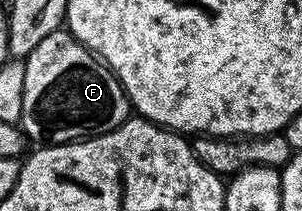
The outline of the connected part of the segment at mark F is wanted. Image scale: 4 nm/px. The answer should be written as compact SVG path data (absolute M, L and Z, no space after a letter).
M66 29L49 33L24 62L25 87L24 109L21 130L32 144L78 143L81 139L91 139L94 135L104 135L117 129L132 114L131 102L127 100L125 89L117 76L107 68L99 56L83 43L78 43Z

